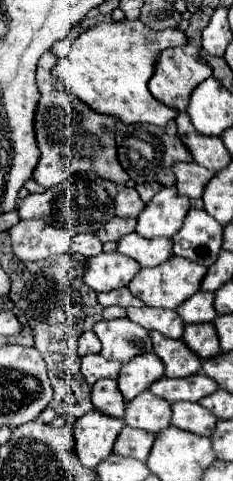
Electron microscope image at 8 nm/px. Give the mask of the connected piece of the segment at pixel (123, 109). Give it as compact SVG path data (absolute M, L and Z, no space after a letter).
M140 19L136 21L104 21L86 29L72 45L68 57L58 59L54 73L60 83L94 111L114 115L124 123L152 123L164 127L178 115L176 109L156 101L146 83L154 73L154 61L160 49L186 43L180 29L152 31Z

